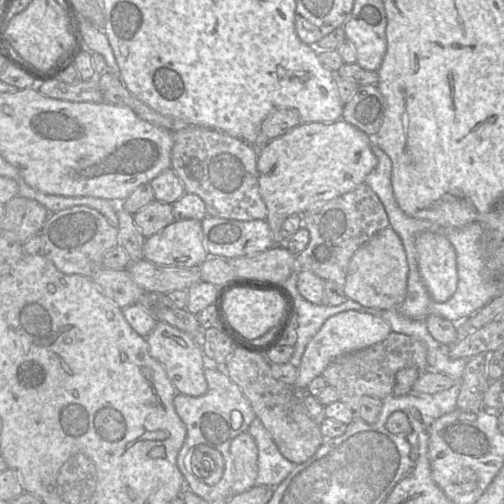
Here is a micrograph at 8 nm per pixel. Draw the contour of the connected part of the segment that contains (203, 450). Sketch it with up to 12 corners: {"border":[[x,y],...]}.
{"border":[[194,446],[192,473],[206,485],[222,478],[222,454]]}

